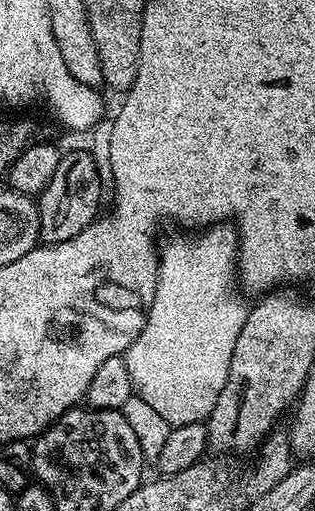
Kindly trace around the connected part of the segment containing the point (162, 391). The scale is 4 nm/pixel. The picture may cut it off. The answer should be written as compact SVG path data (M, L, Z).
M222 223L200 231L164 238L159 249L157 286L139 339L123 355L134 395L120 409L142 445L145 459L156 459L169 430L183 423L202 423L211 415L227 371L235 339L249 309L237 294L237 230Z

